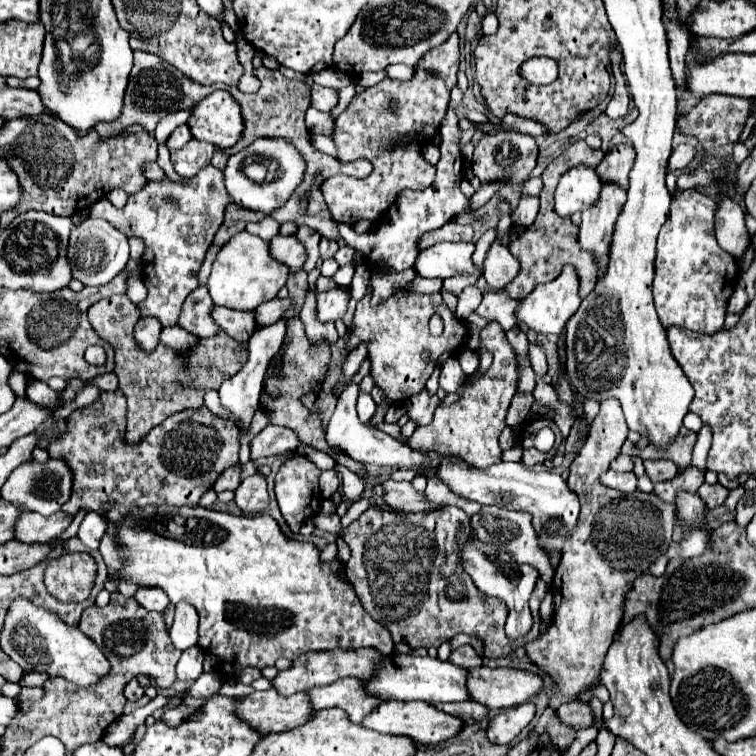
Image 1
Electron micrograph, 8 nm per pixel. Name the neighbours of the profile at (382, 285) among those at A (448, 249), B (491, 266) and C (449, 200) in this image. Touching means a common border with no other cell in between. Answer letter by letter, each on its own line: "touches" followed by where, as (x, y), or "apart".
A: touches (415, 270)
B: apart
C: touches (402, 269)

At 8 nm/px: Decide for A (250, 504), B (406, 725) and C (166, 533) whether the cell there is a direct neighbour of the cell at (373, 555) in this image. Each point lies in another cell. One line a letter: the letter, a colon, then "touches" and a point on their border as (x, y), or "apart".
A: apart
B: apart
C: touches (363, 605)

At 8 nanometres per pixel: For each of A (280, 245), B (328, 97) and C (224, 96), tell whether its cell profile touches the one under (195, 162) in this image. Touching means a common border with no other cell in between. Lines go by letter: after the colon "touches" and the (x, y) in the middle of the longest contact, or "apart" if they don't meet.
A: apart
B: apart
C: touches (202, 140)

